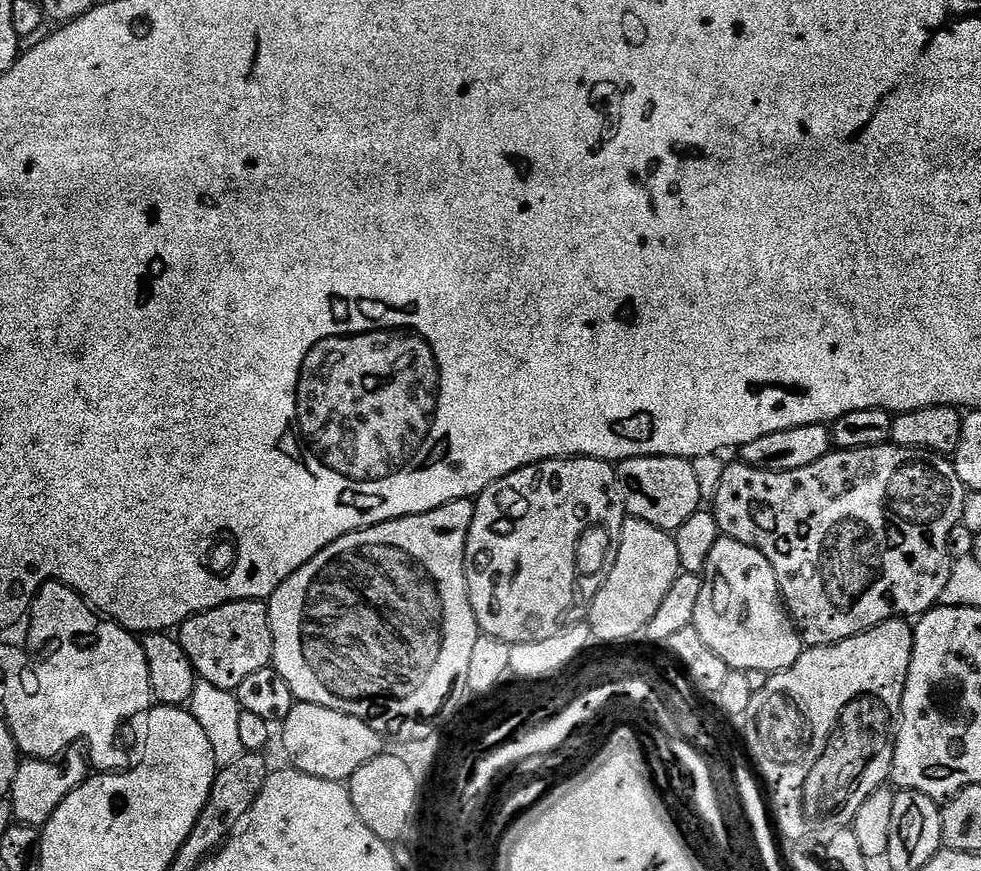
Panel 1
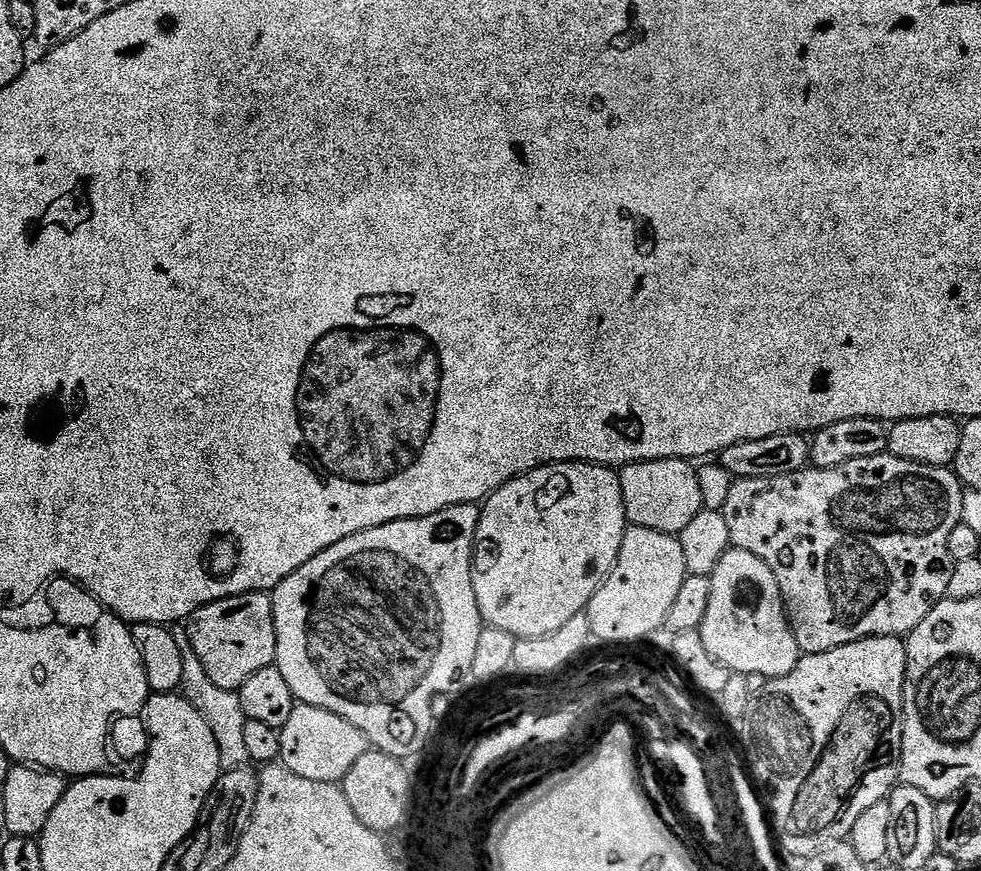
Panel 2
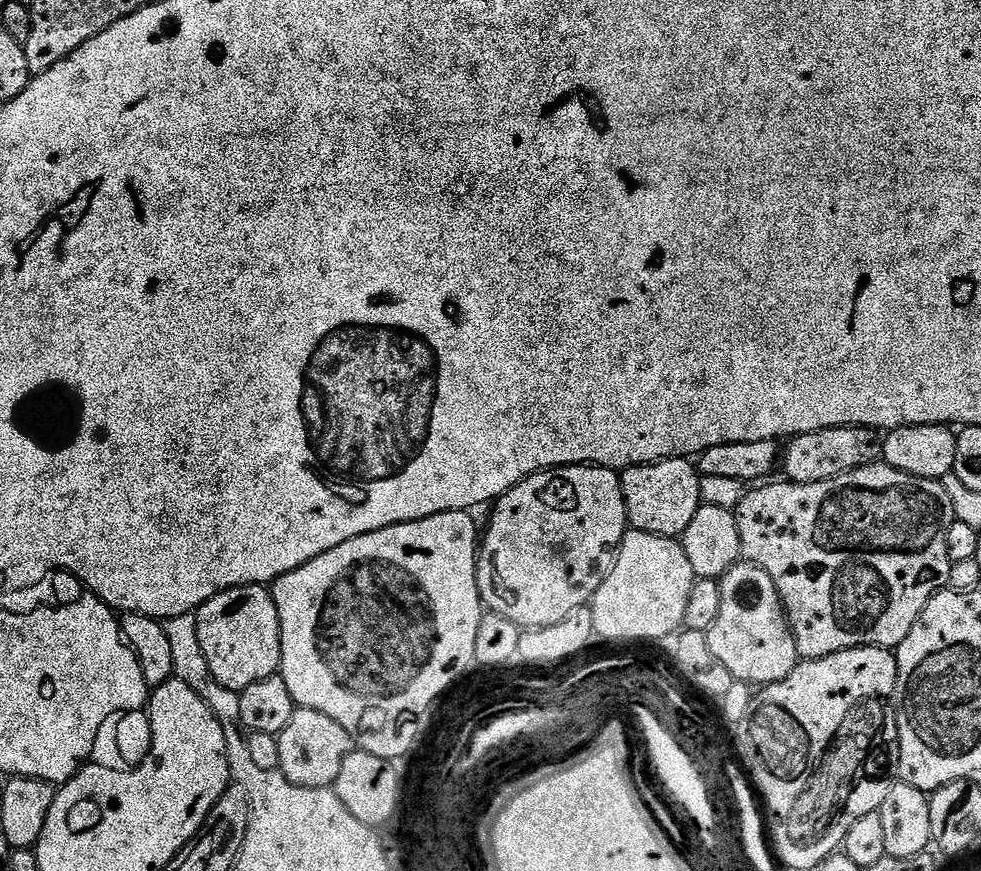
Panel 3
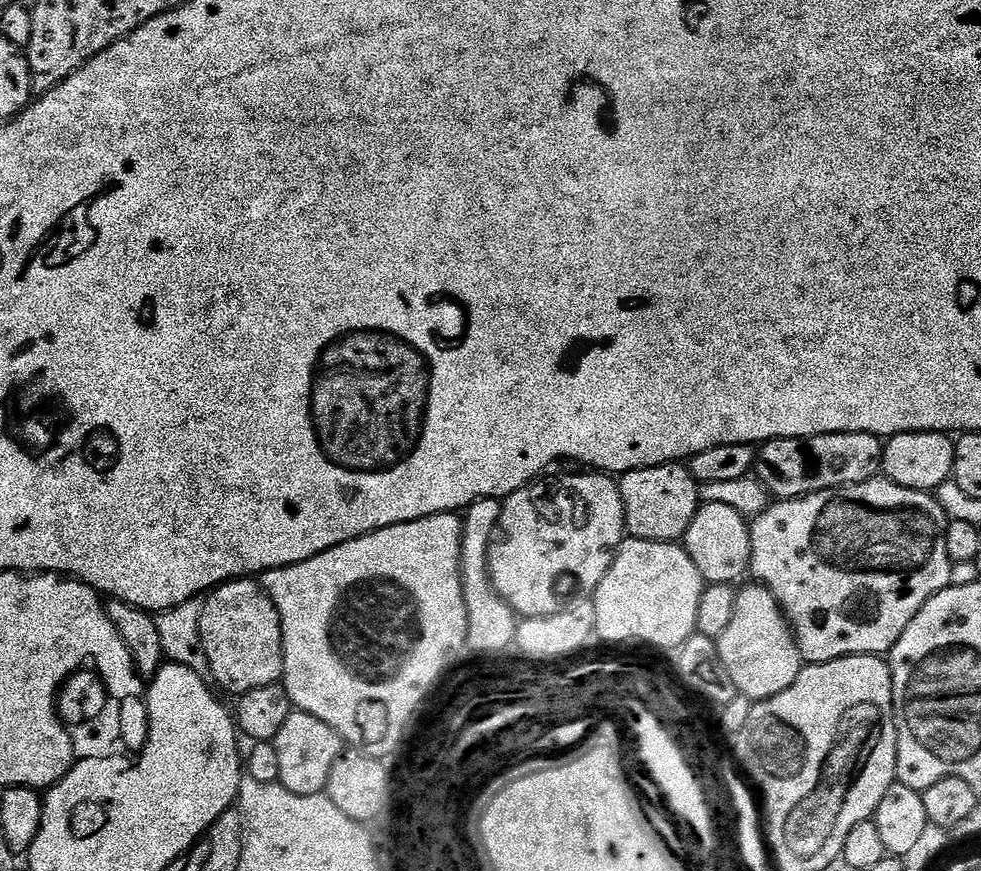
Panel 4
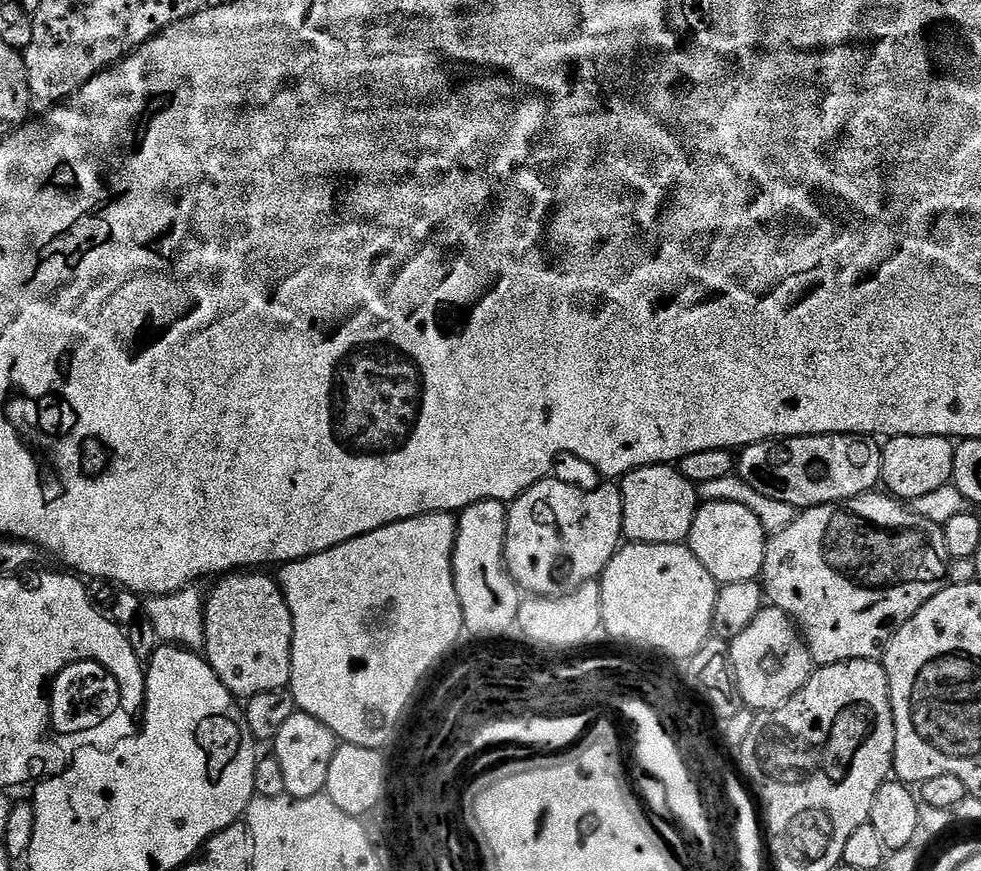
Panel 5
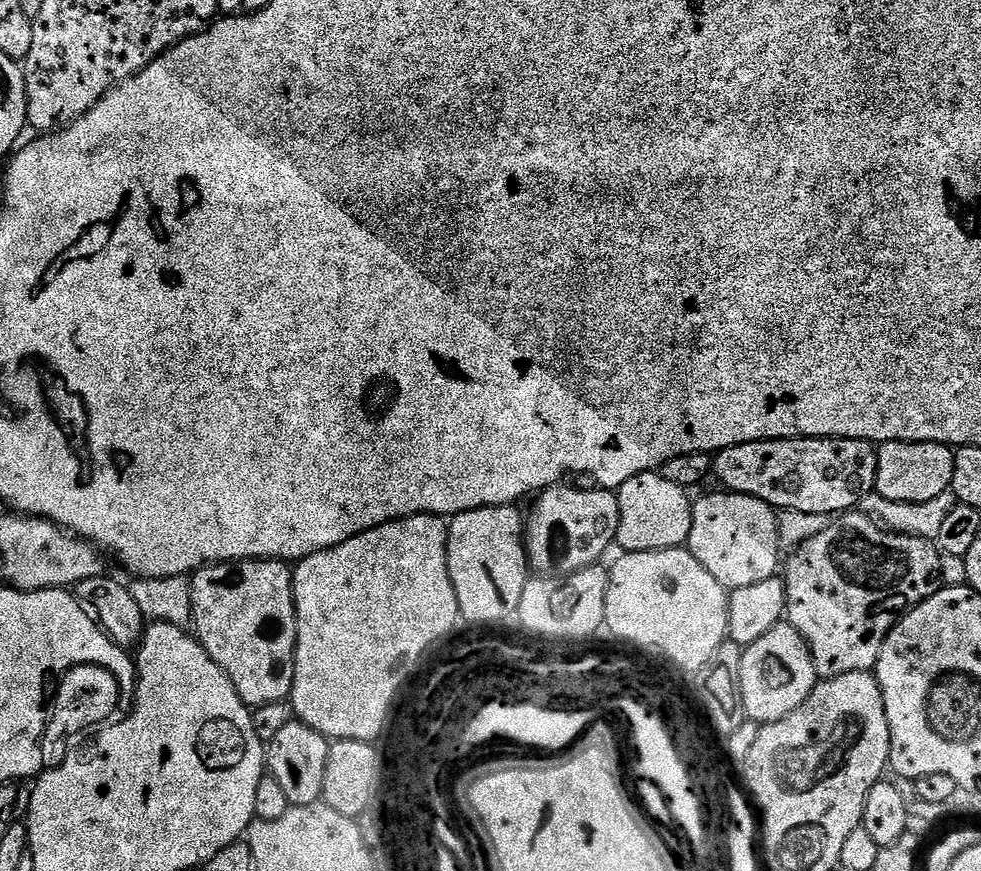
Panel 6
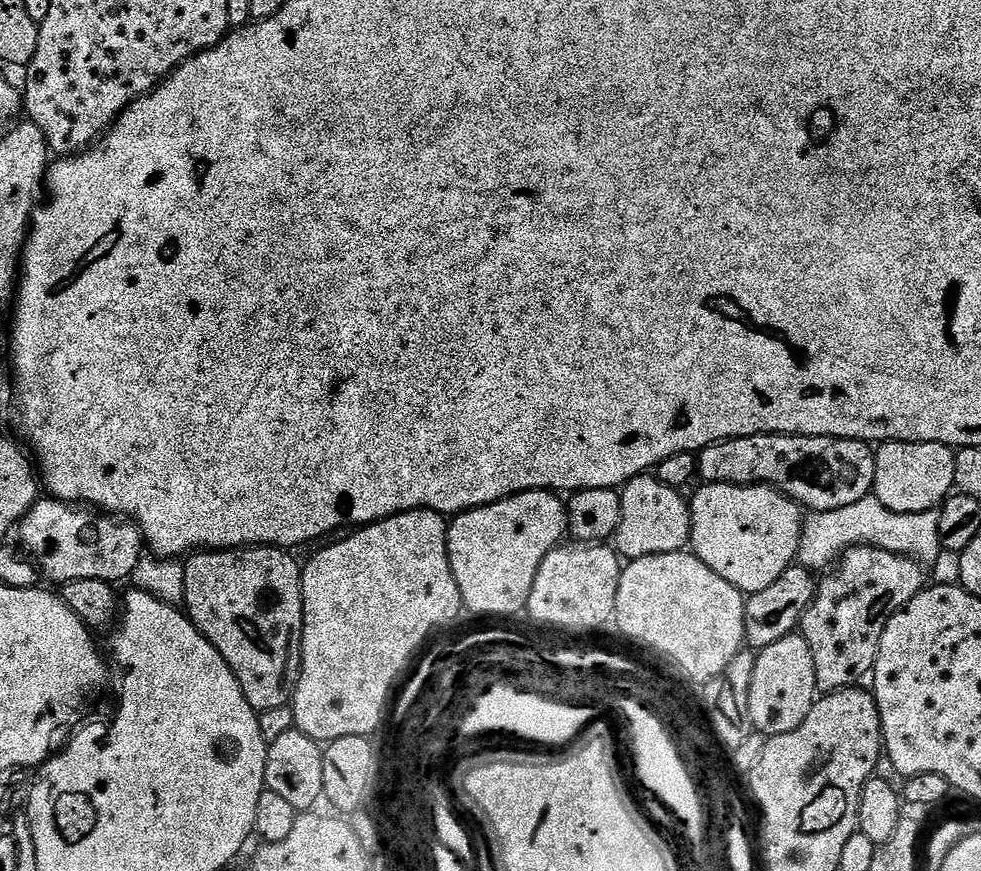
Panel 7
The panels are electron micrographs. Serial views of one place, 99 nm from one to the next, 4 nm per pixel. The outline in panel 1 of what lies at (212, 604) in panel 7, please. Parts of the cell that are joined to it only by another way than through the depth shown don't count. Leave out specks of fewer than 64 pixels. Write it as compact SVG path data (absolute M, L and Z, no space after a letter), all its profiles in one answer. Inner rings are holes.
M235 600L229 604L199 612L197 616L191 616L180 625L178 639L182 650L186 650L186 658L190 658L197 677L210 682L213 686L218 686L220 690L235 693L236 688L242 686L242 682L250 674L255 674L258 670L272 664L272 631L268 605L258 600Z

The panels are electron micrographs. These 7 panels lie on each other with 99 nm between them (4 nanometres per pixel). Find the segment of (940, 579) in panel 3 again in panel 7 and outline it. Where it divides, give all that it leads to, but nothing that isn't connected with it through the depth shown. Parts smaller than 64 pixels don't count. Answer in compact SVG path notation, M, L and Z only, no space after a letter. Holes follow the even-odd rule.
M871 546L848 549L832 571L817 583L816 597L804 611L799 627L814 658L816 691L820 694L859 685L860 679L871 673L886 622L926 587L925 569L912 557Z

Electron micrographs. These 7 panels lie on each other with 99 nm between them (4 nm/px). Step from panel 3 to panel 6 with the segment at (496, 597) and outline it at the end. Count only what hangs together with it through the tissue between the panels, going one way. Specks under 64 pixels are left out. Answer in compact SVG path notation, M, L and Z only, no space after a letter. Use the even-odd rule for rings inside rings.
M553 486L544 489L535 497L536 505L532 508L532 513L529 511L526 516L526 547L528 549L528 562L533 569L536 568L537 573L540 574L571 574L577 572L580 568L588 568L589 565L597 563L601 558L600 555L607 550L608 547L613 547L616 539L616 531L618 530L618 522L620 521L620 511L618 510L618 498L616 492L602 488L599 486L593 486L592 489L587 492L584 488L564 488L565 486Z

